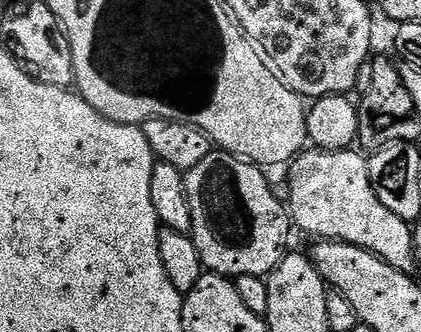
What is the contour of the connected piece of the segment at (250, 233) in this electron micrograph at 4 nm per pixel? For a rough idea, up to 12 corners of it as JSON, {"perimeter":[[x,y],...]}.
{"perimeter":[[213,151],[186,170],[208,273],[267,274],[288,206],[262,168]]}

